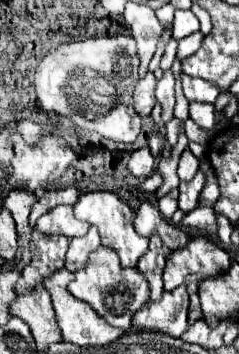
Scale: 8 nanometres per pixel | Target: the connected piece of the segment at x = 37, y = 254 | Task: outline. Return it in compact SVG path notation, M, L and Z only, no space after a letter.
M33 230L31 236L31 262L23 268L21 280L17 284L17 292L27 288L27 280L43 280L51 276L51 272L63 268L65 252L69 240L65 236L47 236L39 230Z

